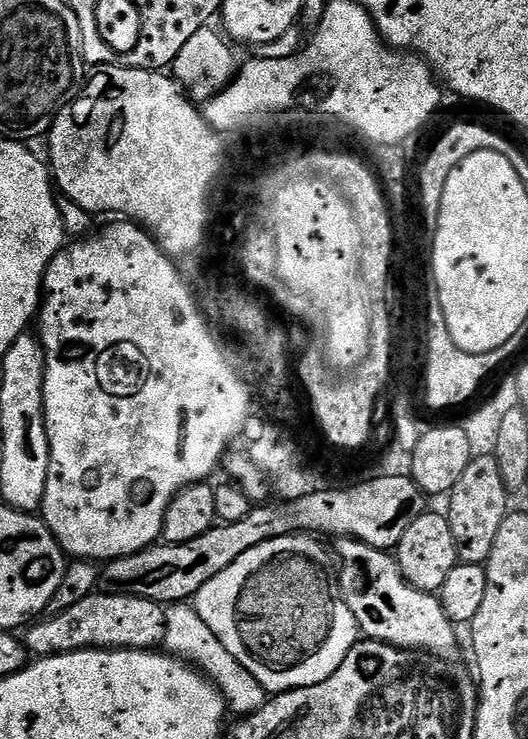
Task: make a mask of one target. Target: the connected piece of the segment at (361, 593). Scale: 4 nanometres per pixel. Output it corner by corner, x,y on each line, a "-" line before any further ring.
351,538
337,539
335,544
334,576
340,595
344,597
346,606
350,606
350,614
354,614
361,633
367,639
393,644
396,648
419,650
424,654
432,652
428,654
436,658
451,657
451,652
456,648
458,628
450,622
450,618
446,618
439,595
423,592
408,583
391,551

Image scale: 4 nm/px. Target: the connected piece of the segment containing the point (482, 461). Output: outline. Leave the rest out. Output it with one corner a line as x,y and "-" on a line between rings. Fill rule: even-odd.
473,455
466,470
462,470
462,478
458,478
458,482
446,496
446,515
450,522
450,534
454,534
456,558
459,563
487,565
494,550
494,538
498,538
502,522
510,515
508,496
510,490
502,482
495,455

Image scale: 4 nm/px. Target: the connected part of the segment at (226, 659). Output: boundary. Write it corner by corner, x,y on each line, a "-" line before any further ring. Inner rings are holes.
177,602
165,607
167,630
163,647
167,653
179,656
180,659
192,663
212,683
220,689
227,709
243,718
252,715
265,704
268,693
256,678
215,637
206,622
197,614
195,607
184,602

